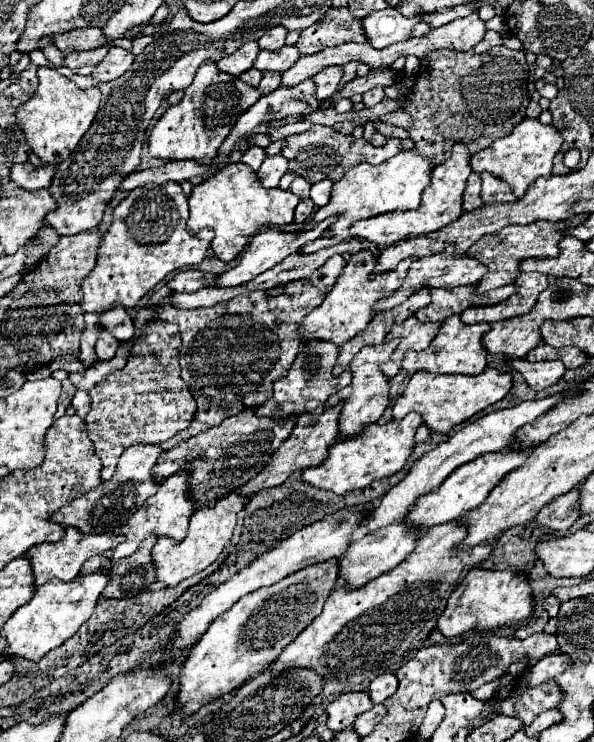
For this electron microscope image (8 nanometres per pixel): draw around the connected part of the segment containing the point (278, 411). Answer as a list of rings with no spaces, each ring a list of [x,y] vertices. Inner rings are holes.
[[[315,341],[315,343],[303,343],[301,351],[289,371],[289,375],[285,379],[279,379],[275,383],[275,391],[273,397],[265,403],[257,407],[259,417],[273,417],[273,419],[287,419],[293,415],[301,415],[301,413],[309,413],[319,417],[325,411],[325,403],[327,399],[337,393],[339,389],[347,387],[351,383],[351,373],[349,369],[345,369],[339,377],[333,377],[333,367],[335,367],[335,359],[337,359],[337,347],[333,347],[331,343],[325,341]],[[309,357],[317,357],[319,361],[319,369],[311,371],[305,367],[305,363],[309,363]]]

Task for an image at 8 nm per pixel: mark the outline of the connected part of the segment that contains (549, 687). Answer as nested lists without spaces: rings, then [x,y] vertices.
[[[549,679],[539,687],[533,687],[522,695],[515,695],[510,700],[503,701],[501,713],[515,715],[525,725],[529,725],[539,713],[555,709],[561,701],[563,701],[563,691],[559,691],[559,685],[553,679]]]

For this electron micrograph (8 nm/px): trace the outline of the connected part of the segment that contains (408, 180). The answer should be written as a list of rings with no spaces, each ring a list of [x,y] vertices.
[[[403,151],[397,153],[395,157],[387,159],[381,165],[369,165],[369,163],[361,163],[359,167],[351,167],[339,181],[333,183],[333,191],[331,191],[331,203],[327,203],[325,207],[321,207],[315,217],[311,227],[315,227],[319,221],[327,219],[327,217],[337,217],[337,221],[329,227],[331,235],[323,235],[321,239],[305,245],[303,249],[299,249],[299,253],[315,253],[319,249],[325,247],[333,247],[341,241],[351,241],[351,233],[349,227],[359,221],[359,219],[369,219],[381,213],[389,213],[389,211],[407,211],[419,207],[421,203],[421,193],[423,189],[429,185],[431,179],[431,167],[429,161],[425,157],[421,157],[419,153],[413,151]]]

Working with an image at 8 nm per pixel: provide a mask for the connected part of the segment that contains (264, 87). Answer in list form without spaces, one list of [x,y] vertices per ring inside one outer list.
[[[265,73],[263,75],[263,81],[259,83],[259,93],[261,95],[267,95],[267,93],[271,93],[271,91],[275,91],[277,87],[279,87],[279,79],[281,79],[281,73]]]

